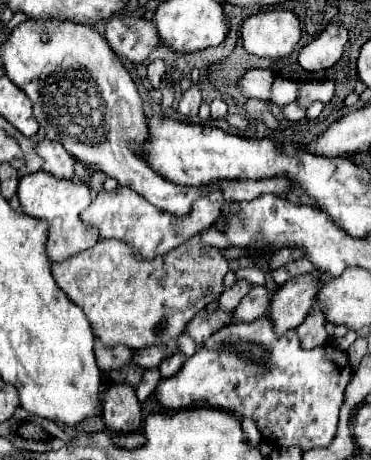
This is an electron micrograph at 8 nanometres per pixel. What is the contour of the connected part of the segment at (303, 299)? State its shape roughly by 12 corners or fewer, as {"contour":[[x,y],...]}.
{"contour":[[297,277],[269,305],[273,333],[283,337],[309,313],[319,281]]}

